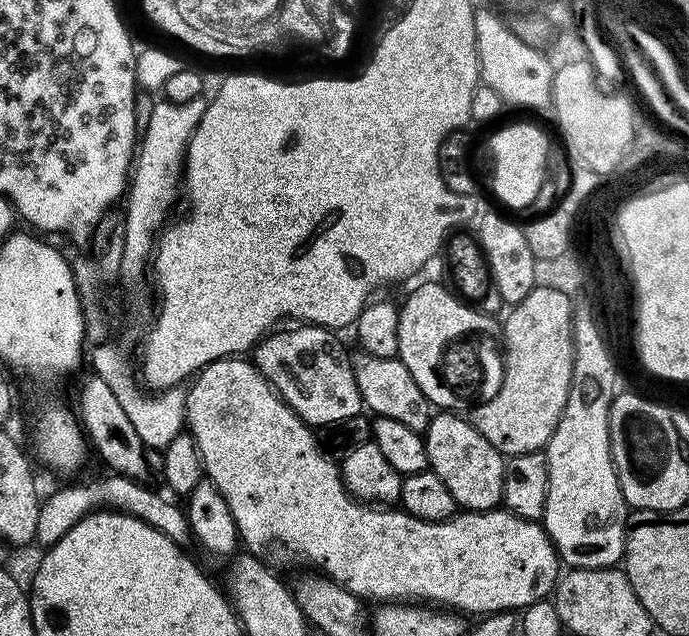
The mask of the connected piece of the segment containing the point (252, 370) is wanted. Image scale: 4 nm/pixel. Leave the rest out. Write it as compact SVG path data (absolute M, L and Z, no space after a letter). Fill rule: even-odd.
M225 358L216 360L213 364L207 364L205 368L200 369L186 388L184 419L187 431L194 438L200 451L200 460L204 463L205 477L212 480L214 486L218 486L222 498L226 498L226 506L230 506L230 514L234 514L236 531L243 547L259 558L266 557L268 551L277 552L280 556L297 556L298 559L313 564L316 570L319 570L334 583L341 584L346 591L353 592L355 596L360 597L361 601L427 602L432 606L443 606L457 614L473 612L476 618L480 618L493 612L512 612L513 610L528 608L534 602L545 599L555 589L556 582L562 575L562 561L559 554L556 553L556 547L552 545L552 540L545 532L543 523L535 520L523 520L507 510L490 512L460 510L449 520L423 520L422 518L414 518L409 512L403 511L399 507L373 506L371 503L361 502L356 497L348 495L348 487L340 479L337 461L335 459L332 461L323 452L325 449L322 447L317 433L305 424L302 418L298 418L298 414L294 414L294 410L290 410L290 406L286 406L284 399L273 390L272 385L268 383L268 380L260 373L251 359Z

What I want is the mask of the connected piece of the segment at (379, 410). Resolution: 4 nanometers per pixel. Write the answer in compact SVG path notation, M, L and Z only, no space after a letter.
M363 350L357 353L352 356L352 373L363 407L376 416L394 418L394 422L402 422L402 426L410 426L410 430L424 433L433 418L434 409L422 394L422 390L418 390L418 382L410 378L410 370L406 370L399 358L374 358Z

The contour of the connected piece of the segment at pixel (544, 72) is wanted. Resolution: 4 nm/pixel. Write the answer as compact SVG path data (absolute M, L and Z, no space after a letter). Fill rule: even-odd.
M477 11L474 22L476 31L476 53L480 59L480 74L483 83L489 84L498 92L505 105L544 104L552 102L552 74L554 64L547 60L541 49L522 42L492 12Z

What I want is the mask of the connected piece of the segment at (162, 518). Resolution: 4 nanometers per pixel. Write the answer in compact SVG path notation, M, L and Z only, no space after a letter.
M115 474L106 475L108 476L104 478L90 480L87 484L72 484L60 488L50 496L45 495L41 499L40 509L38 510L38 530L35 538L35 543L41 544L41 549L53 548L81 518L98 509L127 512L130 516L154 526L155 529L166 534L180 547L187 547L191 543L187 513L181 507L179 509L174 504L175 501L166 500L156 491L148 488L149 485L141 481Z

